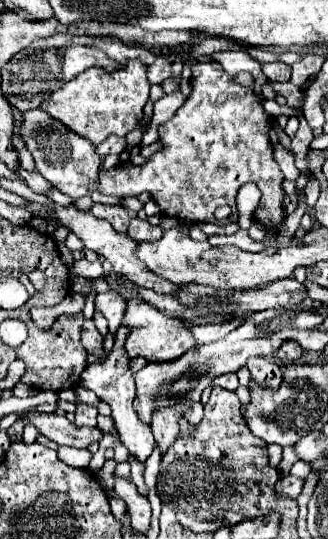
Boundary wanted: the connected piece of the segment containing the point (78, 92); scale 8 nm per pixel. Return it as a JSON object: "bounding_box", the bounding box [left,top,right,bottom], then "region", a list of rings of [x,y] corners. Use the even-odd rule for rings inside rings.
{"bounding_box":[41,58,149,146],"region":[[[129,58],[125,66],[119,70],[107,72],[99,66],[87,68],[73,80],[65,82],[59,90],[55,90],[49,100],[41,104],[41,108],[79,136],[87,138],[97,146],[103,142],[109,134],[125,136],[129,130],[137,128],[139,118],[143,116],[143,106],[149,100],[149,88],[147,82],[147,66],[139,58]]]}

